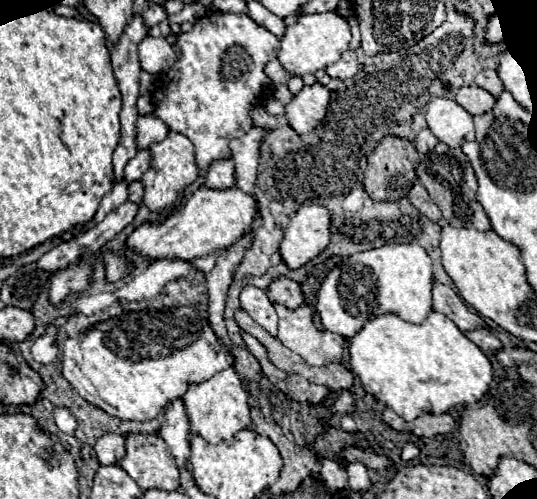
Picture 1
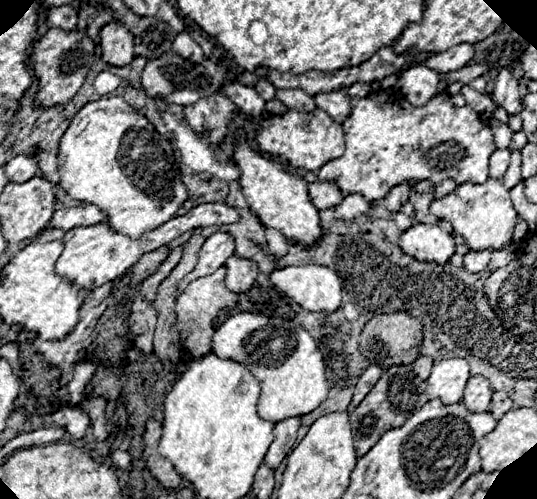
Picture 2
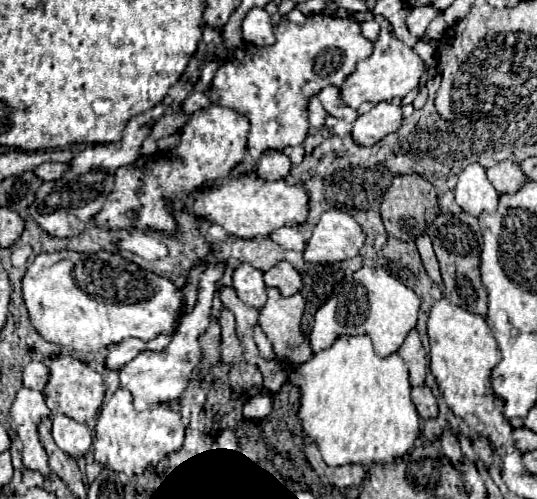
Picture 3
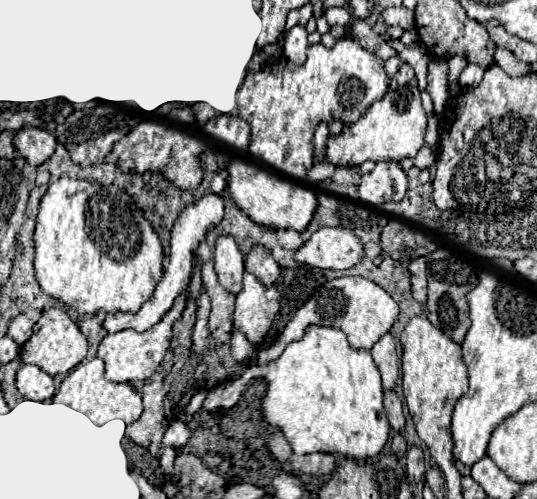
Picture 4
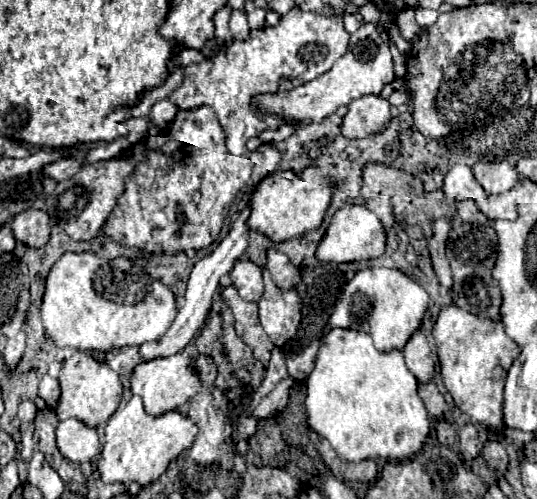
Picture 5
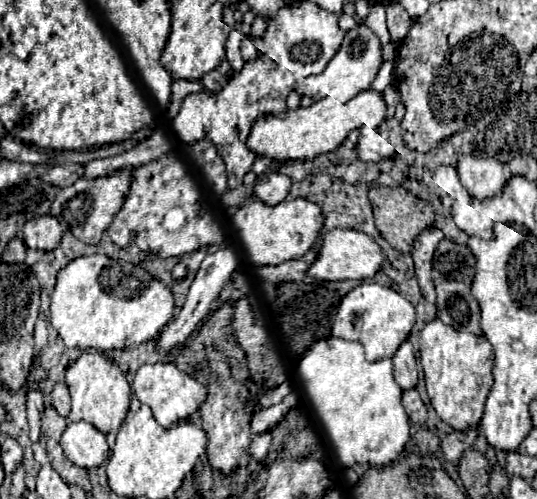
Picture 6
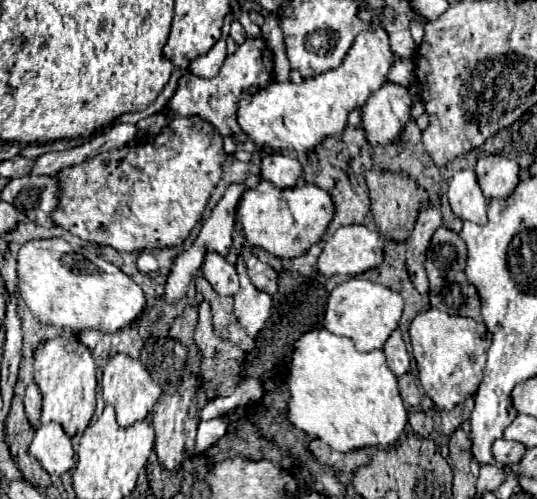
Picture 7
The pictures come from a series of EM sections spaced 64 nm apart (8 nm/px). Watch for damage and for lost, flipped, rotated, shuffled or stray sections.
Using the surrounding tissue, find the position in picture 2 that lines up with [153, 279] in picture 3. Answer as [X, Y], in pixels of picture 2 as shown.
[171, 180]

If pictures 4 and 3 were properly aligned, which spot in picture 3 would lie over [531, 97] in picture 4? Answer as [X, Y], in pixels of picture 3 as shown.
[517, 17]

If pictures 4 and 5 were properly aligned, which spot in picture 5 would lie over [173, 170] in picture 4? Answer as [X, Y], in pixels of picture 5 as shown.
[183, 231]

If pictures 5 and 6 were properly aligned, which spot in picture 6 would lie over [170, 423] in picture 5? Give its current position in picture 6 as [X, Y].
[183, 433]

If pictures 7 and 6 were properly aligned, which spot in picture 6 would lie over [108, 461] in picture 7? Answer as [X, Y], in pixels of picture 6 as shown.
[148, 459]

